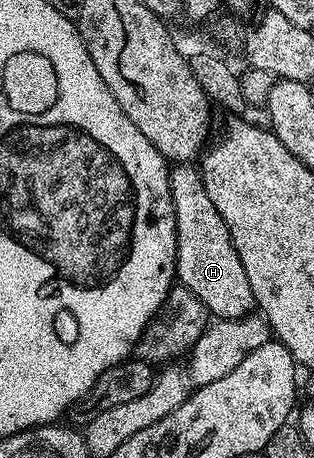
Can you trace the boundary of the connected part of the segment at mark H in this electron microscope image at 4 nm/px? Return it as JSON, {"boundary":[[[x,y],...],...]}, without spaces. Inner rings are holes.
{"boundary":[[[191,162],[176,163],[169,171],[169,190],[177,226],[175,275],[178,283],[188,288],[212,317],[239,320],[252,315],[255,299],[253,290],[249,290],[245,266],[241,266],[229,230],[205,191],[202,171]]]}

